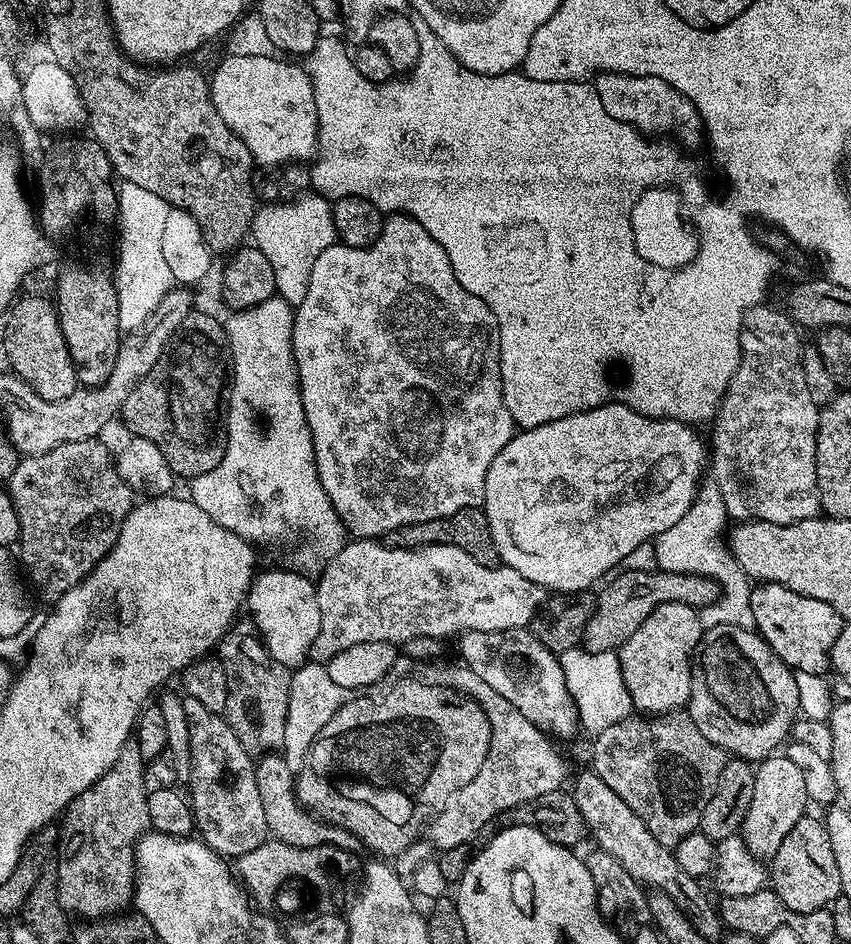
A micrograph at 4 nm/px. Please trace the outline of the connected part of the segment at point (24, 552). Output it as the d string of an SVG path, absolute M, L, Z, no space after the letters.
M97 438L94 440L83 440L82 442L66 442L65 444L54 446L54 450L46 450L46 454L25 456L17 463L12 477L6 481L6 487L12 499L12 505L18 514L18 526L20 527L18 549L20 548L20 560L24 563L25 570L32 575L33 586L36 587L49 602L59 600L61 596L66 595L74 586L78 586L78 582L82 582L86 579L94 570L94 566L98 566L98 562L102 562L102 558L112 549L114 542L118 538L120 523L126 519L128 511L134 506L133 490L118 474L113 453L108 453L108 448L102 441L103 439Z

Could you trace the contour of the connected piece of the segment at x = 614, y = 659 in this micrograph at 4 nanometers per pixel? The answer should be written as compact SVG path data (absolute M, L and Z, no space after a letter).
M577 646L559 653L560 669L564 671L564 681L568 694L576 709L578 724L589 734L595 734L614 726L619 720L629 719L633 711L632 699L624 681L624 670L616 652L590 652Z

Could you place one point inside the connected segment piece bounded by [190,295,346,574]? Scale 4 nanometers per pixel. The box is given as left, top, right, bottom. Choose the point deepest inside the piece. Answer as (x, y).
(266, 487)

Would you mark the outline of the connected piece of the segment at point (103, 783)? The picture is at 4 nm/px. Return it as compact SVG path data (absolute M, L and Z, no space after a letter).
M129 742L122 746L122 750L118 754L118 758L114 762L114 766L110 766L110 770L106 770L106 774L102 774L102 778L98 778L98 782L94 782L94 786L90 786L86 790L82 790L82 794L78 794L78 798L74 798L64 809L62 813L62 821L64 825L59 825L58 828L58 859L54 864L54 871L56 873L56 885L58 886L58 898L60 905L63 906L64 911L68 913L69 917L79 919L84 922L91 922L94 920L103 920L111 918L117 914L123 913L124 908L133 903L134 889L136 887L136 844L140 837L150 828L150 808L148 806L148 794L150 791L149 781L146 779L146 761L142 758L140 753L140 745L135 742Z

